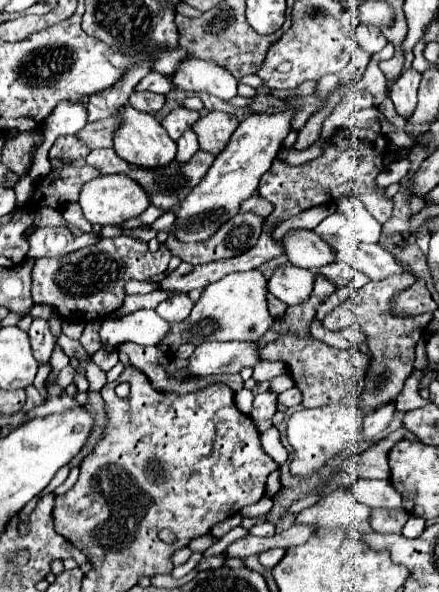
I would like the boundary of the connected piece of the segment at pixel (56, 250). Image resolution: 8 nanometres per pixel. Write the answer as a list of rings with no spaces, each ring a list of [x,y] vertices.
[[[67,227],[59,229],[37,229],[29,237],[29,257],[63,257],[73,253],[75,249],[83,249],[85,245],[99,243],[99,233],[83,233],[73,235]]]

